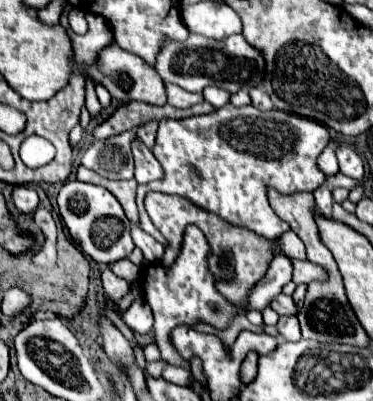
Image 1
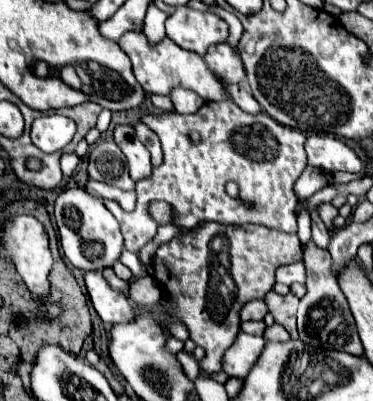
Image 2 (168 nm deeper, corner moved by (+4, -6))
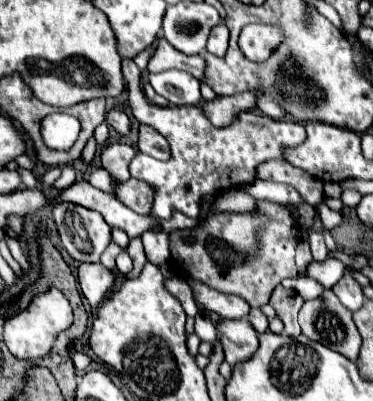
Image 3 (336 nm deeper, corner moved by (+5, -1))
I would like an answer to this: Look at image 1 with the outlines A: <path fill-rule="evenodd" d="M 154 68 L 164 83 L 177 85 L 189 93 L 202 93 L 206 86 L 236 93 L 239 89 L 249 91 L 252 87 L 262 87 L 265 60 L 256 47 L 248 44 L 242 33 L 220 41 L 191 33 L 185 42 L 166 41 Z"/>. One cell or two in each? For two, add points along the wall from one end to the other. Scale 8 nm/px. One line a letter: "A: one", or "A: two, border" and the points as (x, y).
A: one

